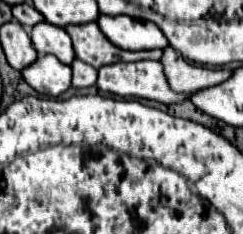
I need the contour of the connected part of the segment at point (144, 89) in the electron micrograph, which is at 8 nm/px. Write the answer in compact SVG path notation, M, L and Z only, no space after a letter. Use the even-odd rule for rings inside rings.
M140 60L140 62L114 62L98 70L96 86L104 92L118 96L134 96L156 100L162 104L176 104L188 98L186 94L172 92L160 62Z

